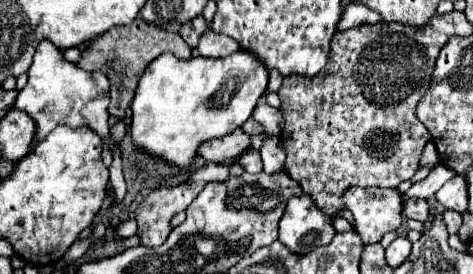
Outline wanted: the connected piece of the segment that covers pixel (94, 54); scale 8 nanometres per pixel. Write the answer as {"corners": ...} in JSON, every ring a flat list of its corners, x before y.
{"corners":[[135,18,129,26,113,28,107,34,89,42,89,46,83,50,81,58,75,64,83,70,101,70,109,76,109,80,111,80,109,114,123,120,127,116,127,110,129,110,131,100,135,96,135,88,139,84,139,78,143,76,145,68,163,52,171,52,181,60,191,58,191,48,183,42,183,38,179,34,167,32,167,30,157,28,153,24,147,24,143,18]]}

